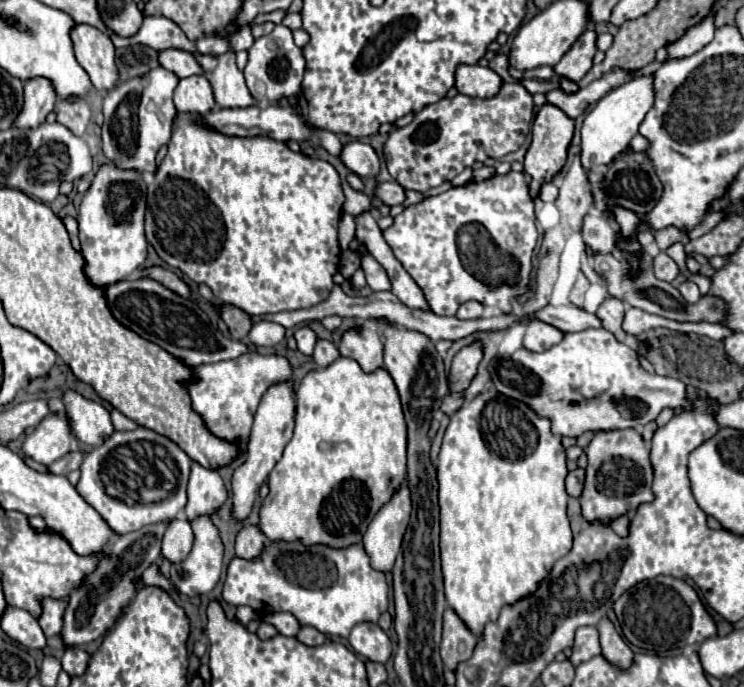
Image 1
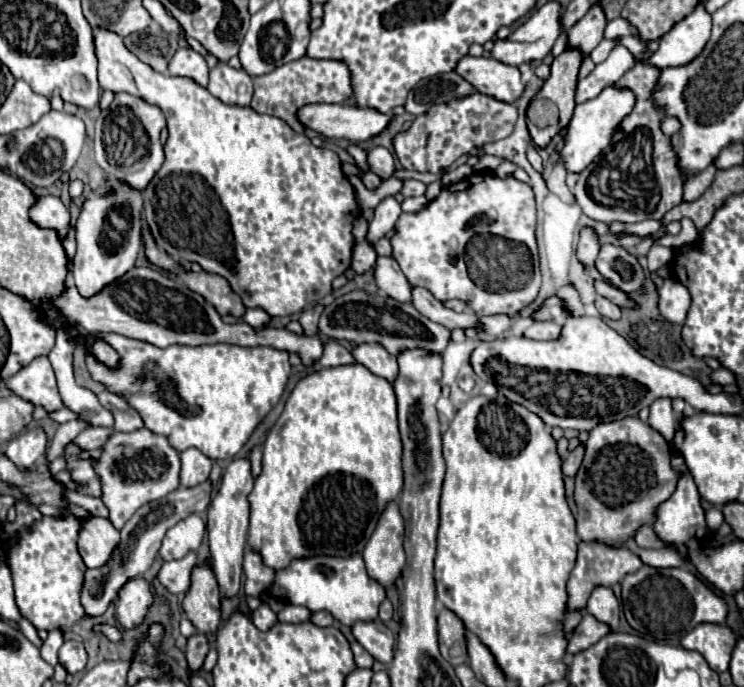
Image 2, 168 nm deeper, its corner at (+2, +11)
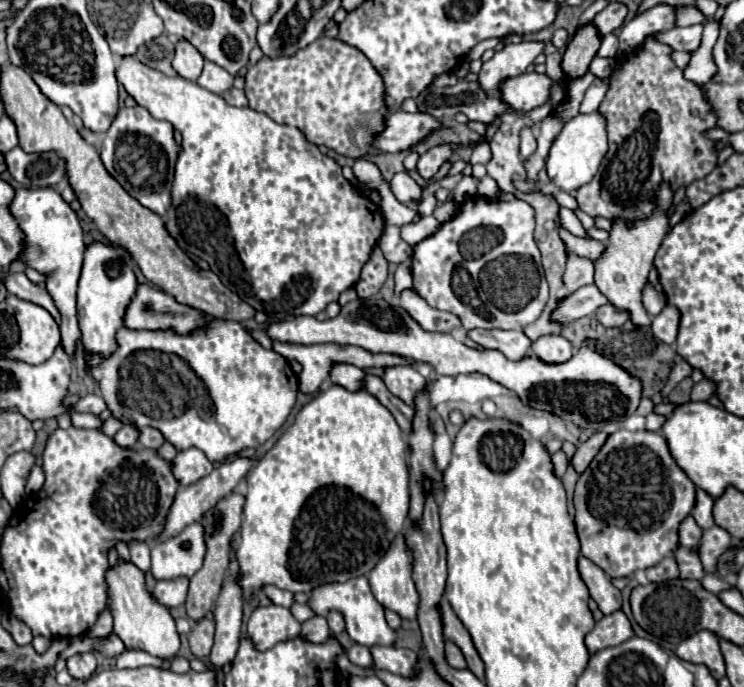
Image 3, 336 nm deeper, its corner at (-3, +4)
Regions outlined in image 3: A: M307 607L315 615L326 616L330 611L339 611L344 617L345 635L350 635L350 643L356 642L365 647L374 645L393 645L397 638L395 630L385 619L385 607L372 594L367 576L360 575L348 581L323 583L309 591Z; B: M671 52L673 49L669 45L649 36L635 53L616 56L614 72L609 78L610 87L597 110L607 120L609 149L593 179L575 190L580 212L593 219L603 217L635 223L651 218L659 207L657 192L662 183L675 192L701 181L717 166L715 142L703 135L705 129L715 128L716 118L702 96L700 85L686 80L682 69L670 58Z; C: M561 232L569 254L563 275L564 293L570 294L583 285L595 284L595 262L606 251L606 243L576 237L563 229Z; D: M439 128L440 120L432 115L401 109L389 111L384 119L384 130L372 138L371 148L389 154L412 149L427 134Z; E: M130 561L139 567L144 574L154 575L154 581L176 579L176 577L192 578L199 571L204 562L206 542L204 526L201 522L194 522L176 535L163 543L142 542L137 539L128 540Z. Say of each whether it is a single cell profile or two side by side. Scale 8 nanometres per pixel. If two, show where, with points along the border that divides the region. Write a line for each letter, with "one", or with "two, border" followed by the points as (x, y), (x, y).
A: one
B: one
C: two, border (569, 254), (574, 253), (587, 256), (594, 262)
D: one
E: two, border (150, 543), (150, 558), (149, 573)

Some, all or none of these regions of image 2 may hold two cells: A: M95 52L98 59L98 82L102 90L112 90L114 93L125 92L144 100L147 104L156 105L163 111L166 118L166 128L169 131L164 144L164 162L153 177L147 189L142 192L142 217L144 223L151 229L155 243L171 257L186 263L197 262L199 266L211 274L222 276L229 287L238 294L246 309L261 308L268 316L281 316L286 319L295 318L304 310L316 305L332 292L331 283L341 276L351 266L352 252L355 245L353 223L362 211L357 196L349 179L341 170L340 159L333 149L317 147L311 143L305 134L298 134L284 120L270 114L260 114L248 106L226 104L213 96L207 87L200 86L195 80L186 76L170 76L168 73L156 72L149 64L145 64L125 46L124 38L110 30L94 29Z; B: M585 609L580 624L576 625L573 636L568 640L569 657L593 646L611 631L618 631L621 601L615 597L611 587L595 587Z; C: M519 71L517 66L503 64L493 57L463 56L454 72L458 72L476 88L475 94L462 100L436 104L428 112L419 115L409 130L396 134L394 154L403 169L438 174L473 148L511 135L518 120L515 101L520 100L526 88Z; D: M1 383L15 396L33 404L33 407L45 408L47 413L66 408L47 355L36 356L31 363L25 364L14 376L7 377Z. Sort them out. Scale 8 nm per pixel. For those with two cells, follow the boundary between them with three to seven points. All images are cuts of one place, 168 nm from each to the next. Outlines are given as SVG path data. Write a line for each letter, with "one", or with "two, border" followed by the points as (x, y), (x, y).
A: one
B: two, border (586, 613), (588, 612), (600, 621), (603, 621), (612, 630)
C: two, border (476, 91), (478, 90), (481, 93), (507, 103), (514, 103)
D: one

